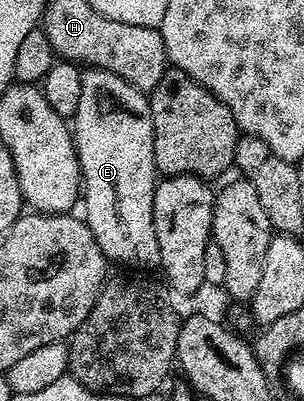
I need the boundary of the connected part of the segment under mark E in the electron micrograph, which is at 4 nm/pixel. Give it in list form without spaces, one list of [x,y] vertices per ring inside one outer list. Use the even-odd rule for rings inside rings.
[[[87,67],[82,70],[82,74],[81,104],[77,106],[73,118],[75,157],[79,161],[81,174],[82,212],[108,262],[120,261],[123,265],[136,265],[139,268],[136,270],[139,271],[151,271],[147,269],[159,265],[161,247],[157,247],[157,231],[153,227],[153,195],[157,184],[157,170],[148,94],[130,85],[124,77],[104,69]]]

